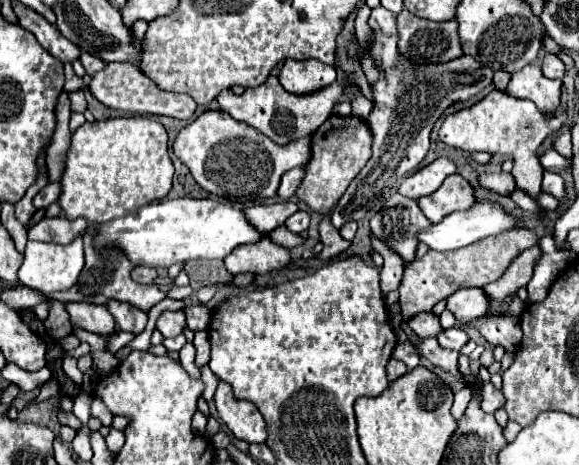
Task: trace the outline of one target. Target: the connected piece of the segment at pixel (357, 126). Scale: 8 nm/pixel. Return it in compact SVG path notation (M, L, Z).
M331 116L317 130L315 136L321 136L321 142L313 142L311 146L311 158L305 164L305 178L301 182L301 188L297 188L295 196L311 210L327 214L337 204L341 194L347 190L349 182L359 174L359 170L369 160L373 146L373 132L369 130L369 124L363 118Z

